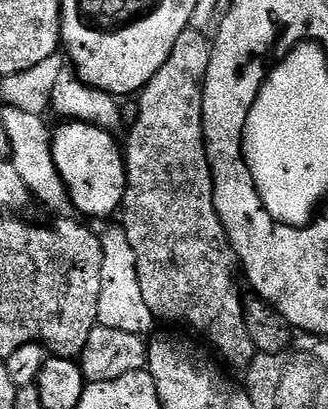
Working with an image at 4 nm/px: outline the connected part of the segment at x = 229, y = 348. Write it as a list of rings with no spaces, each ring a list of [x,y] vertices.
[[[200,30],[180,32],[180,40],[172,47],[172,56],[164,60],[164,68],[160,68],[137,95],[136,124],[129,127],[126,142],[124,138],[126,195],[120,225],[128,232],[132,252],[136,252],[140,292],[144,292],[144,304],[152,308],[155,319],[159,323],[179,322],[182,326],[191,326],[195,335],[203,334],[218,349],[217,357],[227,367],[245,368],[256,357],[256,351],[244,320],[243,291],[234,283],[234,277],[240,274],[240,263],[216,212],[214,173],[206,168],[202,135],[202,86],[206,83],[212,49],[211,39],[206,36]]]

